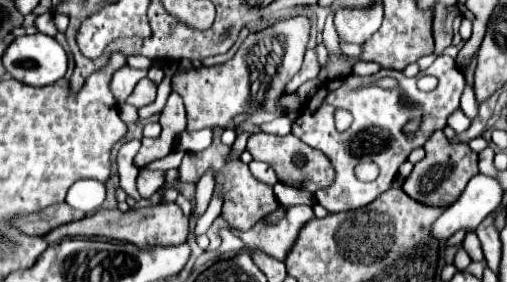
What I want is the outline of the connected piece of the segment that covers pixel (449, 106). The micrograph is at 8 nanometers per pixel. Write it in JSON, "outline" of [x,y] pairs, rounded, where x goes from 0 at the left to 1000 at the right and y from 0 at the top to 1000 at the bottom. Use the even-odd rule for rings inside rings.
{"outline":[[[866,191],[866,298],[854,326],[830,326],[819,291],[822,277],[803,277],[795,270],[795,255],[787,248],[748,248],[744,262],[736,270],[680,270],[680,277],[669,277],[669,284],[653,284],[653,291],[641,291],[633,298],[633,312],[621,326],[621,340],[598,376],[594,404],[590,404],[590,426],[578,440],[578,475],[586,489],[594,489],[602,511],[633,532],[637,546],[649,553],[649,567],[657,574],[661,589],[661,610],[665,610],[665,631],[661,645],[641,667],[641,674],[629,674],[621,681],[625,695],[625,716],[649,752],[649,759],[665,759],[665,752],[684,752],[684,745],[704,745],[704,738],[716,738],[720,723],[732,723],[736,709],[744,709],[744,695],[751,695],[751,681],[767,674],[775,660],[775,631],[783,624],[783,603],[787,589],[803,567],[803,553],[822,525],[822,518],[834,518],[838,496],[846,496],[850,468],[858,461],[874,461],[882,447],[882,426],[886,411],[905,390],[905,355],[909,355],[909,333],[913,333],[913,312],[917,312],[917,270],[909,248],[893,241],[893,206],[882,199],[882,191]],[[751,270],[775,270],[787,284],[787,305],[779,319],[755,319],[755,312],[744,312],[736,291],[748,284]],[[669,383],[680,383],[696,404],[696,440],[680,461],[680,468],[669,468],[661,454],[661,390]],[[819,411],[830,411],[834,433],[826,447],[826,461],[819,475],[799,475],[795,468],[795,447],[799,433],[807,433],[811,418]],[[720,553],[740,553],[736,567],[748,582],[751,596],[751,617],[740,645],[708,645],[696,617],[696,596],[704,589],[704,574]]]}

